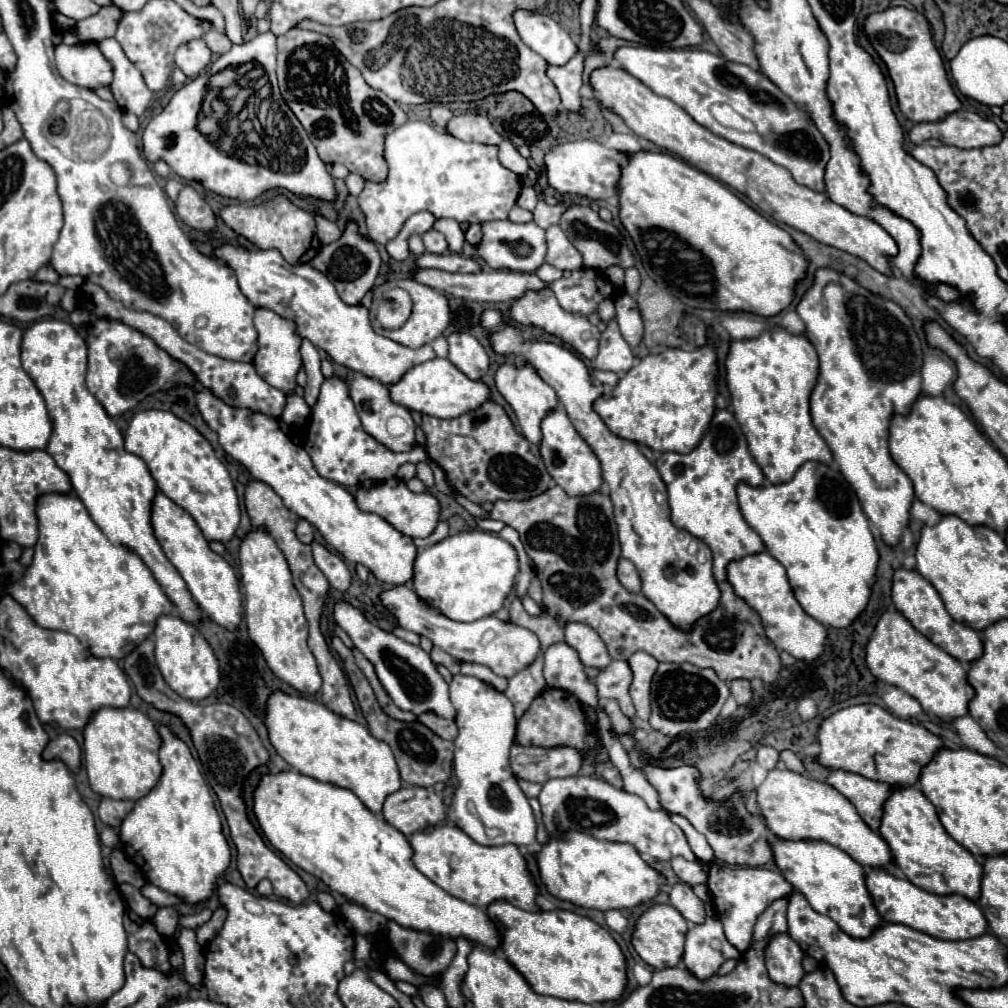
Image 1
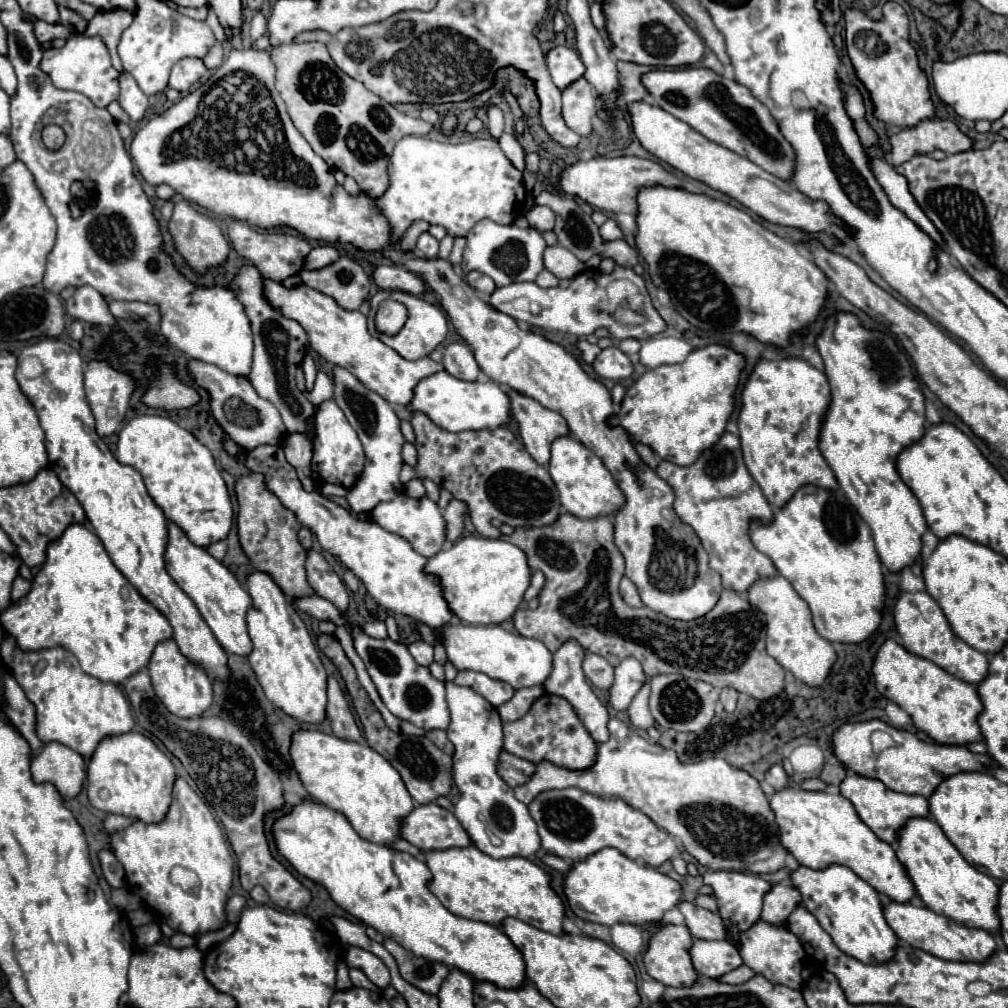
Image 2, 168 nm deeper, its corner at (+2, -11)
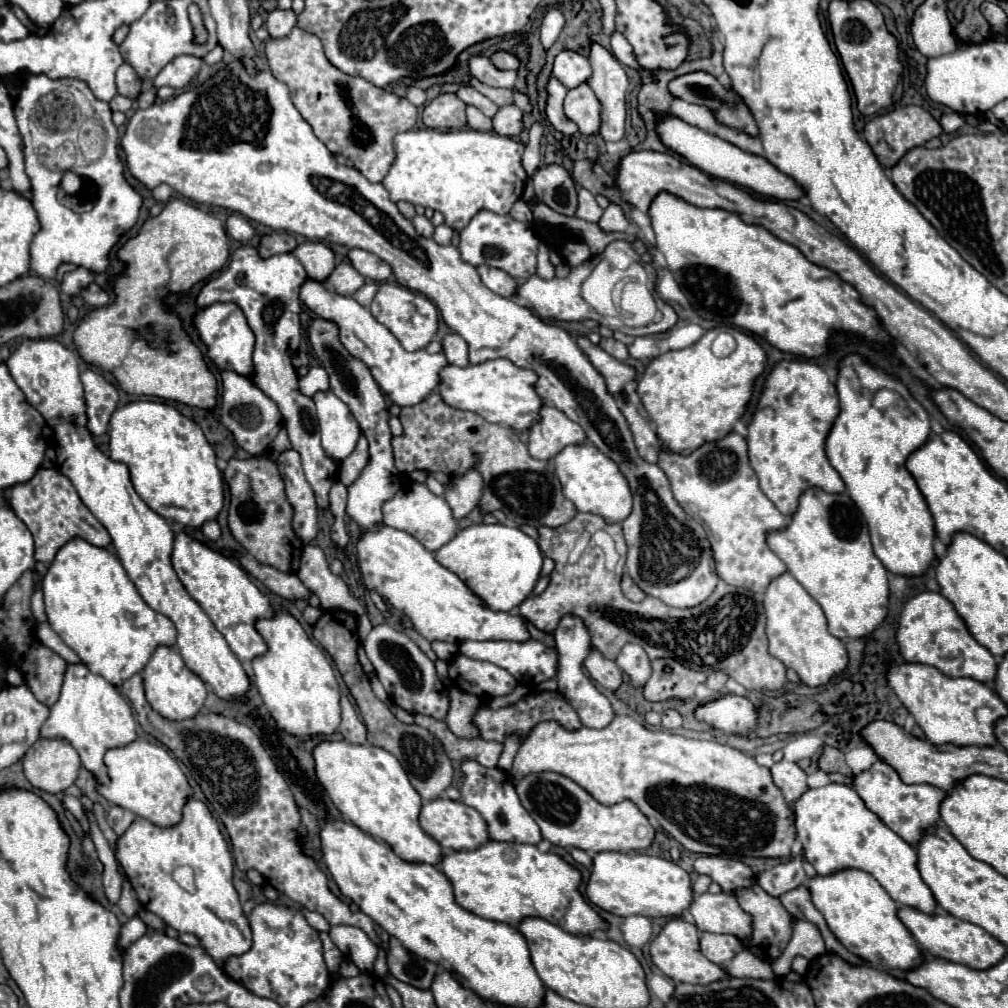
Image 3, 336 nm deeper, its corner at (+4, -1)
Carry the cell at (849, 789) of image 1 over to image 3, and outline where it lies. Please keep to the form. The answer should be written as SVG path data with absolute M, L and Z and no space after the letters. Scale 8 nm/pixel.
M874 762L868 770L854 776L852 788L858 792L858 796L864 800L868 810L872 810L890 830L894 830L902 840L906 840L910 846L916 846L924 834L924 830L940 820L938 808L946 792L928 786L928 784L904 784L896 770L890 768L884 762Z

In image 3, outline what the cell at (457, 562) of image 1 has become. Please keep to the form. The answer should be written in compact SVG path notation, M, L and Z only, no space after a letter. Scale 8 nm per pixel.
M472 524L460 530L434 558L452 570L490 610L510 612L530 596L542 568L542 552L530 536L504 524Z

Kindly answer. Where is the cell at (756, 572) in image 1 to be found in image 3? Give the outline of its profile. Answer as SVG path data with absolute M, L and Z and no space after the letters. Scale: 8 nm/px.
M788 572L780 574L770 582L764 594L766 610L766 636L770 644L770 654L784 662L786 668L796 670L800 680L808 686L822 686L834 674L840 674L848 664L848 654L844 644L834 638L826 628L826 616L820 604L796 582Z

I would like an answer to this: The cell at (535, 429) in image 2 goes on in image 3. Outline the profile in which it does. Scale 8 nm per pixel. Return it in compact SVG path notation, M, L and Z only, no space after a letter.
M548 404L540 408L538 420L530 426L528 434L528 452L538 460L552 460L564 446L582 444L586 440L580 424Z

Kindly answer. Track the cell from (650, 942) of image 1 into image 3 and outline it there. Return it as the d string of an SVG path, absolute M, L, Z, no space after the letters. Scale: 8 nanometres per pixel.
M682 918L670 920L660 930L660 934L650 944L650 956L652 956L652 962L660 968L660 972L666 974L668 978L672 978L674 982L710 984L714 980L726 978L726 972L718 964L714 964L706 956L702 956L702 952L698 948L698 930L696 930L696 926L682 920Z

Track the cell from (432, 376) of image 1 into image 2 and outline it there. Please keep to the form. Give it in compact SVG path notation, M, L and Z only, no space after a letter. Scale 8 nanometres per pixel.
M446 370L436 372L424 378L416 390L414 400L410 402L412 410L424 412L432 422L448 432L462 432L462 430L492 430L498 426L508 426L510 416L510 396L506 390L492 380L486 382L466 382L450 376Z

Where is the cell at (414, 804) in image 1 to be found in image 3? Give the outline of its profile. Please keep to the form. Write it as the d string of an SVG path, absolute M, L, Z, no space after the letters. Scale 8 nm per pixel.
M450 798L428 800L422 804L422 812L420 812L418 820L420 820L420 828L430 838L434 838L444 850L474 850L490 840L484 818L474 808L470 808L458 800L450 800Z

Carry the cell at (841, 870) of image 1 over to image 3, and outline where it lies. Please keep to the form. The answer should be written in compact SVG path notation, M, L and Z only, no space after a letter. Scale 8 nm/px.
M846 868L828 876L818 874L810 878L808 890L812 892L814 906L826 918L828 928L848 952L860 956L874 968L888 972L906 972L922 962L922 952L918 950L916 940L896 916L896 902L868 872Z

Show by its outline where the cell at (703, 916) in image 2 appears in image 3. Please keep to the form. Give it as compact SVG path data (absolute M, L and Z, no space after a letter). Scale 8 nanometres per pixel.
M706 892L694 896L688 910L694 916L698 930L732 934L738 936L740 940L746 940L752 934L752 918L740 908L736 896L724 892L720 894Z

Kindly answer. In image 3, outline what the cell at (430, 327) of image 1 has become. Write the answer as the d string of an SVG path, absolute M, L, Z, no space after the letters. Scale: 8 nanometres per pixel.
M394 282L380 284L378 294L372 300L370 312L380 324L384 324L398 338L398 342L408 352L416 352L416 350L426 348L438 330L438 308L434 306L434 302L428 300L426 296L422 296L420 292L408 290L400 284L394 284Z

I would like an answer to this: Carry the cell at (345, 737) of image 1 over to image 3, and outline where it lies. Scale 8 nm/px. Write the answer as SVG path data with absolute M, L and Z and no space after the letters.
M322 740L314 748L314 770L330 800L362 832L384 840L406 862L438 864L440 844L426 836L418 824L422 808L420 794L412 788L400 762L386 750L370 744L350 744L346 740Z

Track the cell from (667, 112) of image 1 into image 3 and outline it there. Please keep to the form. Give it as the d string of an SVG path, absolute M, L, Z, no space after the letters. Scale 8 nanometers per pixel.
M656 114L656 134L660 136L660 140L666 148L684 156L692 166L700 168L702 172L706 172L714 178L732 182L732 184L748 188L748 190L754 190L756 194L766 196L766 198L774 198L774 200L798 200L800 196L804 196L804 188L796 180L786 176L784 172L780 172L776 166L772 166L764 156L750 154L750 152L730 144L728 140L724 140L720 136L708 134L702 128L680 120L678 116Z

